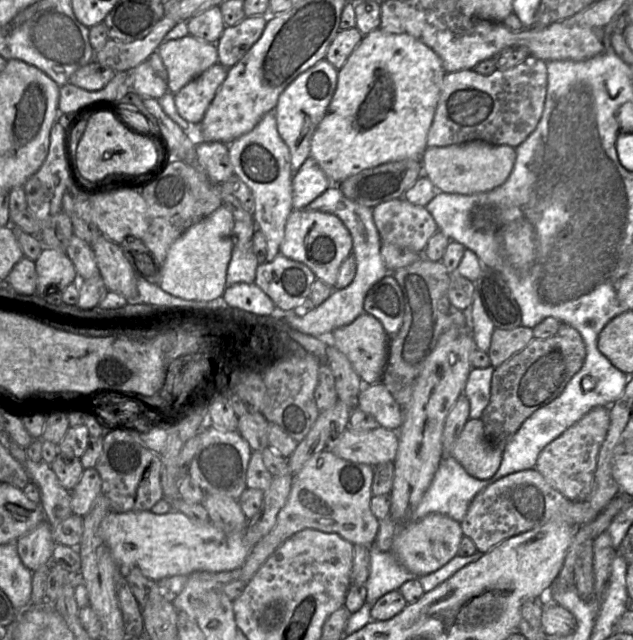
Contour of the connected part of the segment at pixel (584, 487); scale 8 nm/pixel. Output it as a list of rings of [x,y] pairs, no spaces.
[[[609,406],[596,407],[540,452],[535,469],[546,482],[571,501],[587,500],[592,490],[597,458],[610,425]]]

